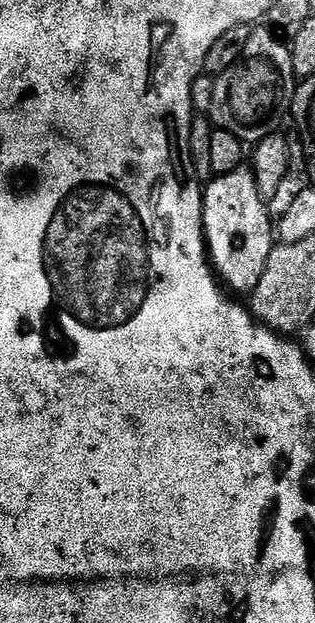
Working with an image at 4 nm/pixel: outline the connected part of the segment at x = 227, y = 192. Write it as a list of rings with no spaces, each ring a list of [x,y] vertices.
[[[247,167],[235,168],[230,174],[216,176],[209,184],[206,184],[204,188],[204,243],[208,245],[208,259],[225,289],[233,288],[236,292],[250,294],[258,286],[274,247],[274,220],[268,215],[268,205],[264,197],[258,194],[255,174]]]

